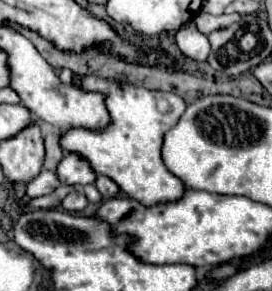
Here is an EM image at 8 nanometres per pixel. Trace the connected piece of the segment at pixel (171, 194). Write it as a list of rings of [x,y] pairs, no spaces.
[[[61,69],[57,71],[59,79],[67,85],[73,85],[79,79],[79,89],[103,93],[105,107],[109,111],[109,123],[101,129],[83,129],[73,127],[61,133],[59,145],[67,153],[75,153],[85,159],[97,175],[107,175],[113,179],[119,189],[137,199],[143,205],[155,205],[165,201],[177,201],[185,185],[167,171],[161,161],[161,145],[163,135],[179,121],[185,111],[185,101],[175,93],[165,91],[147,91],[145,87],[125,85],[125,83],[111,83],[111,79],[101,79],[95,75],[75,75],[73,71]]]

